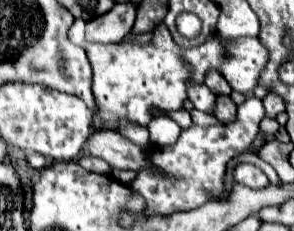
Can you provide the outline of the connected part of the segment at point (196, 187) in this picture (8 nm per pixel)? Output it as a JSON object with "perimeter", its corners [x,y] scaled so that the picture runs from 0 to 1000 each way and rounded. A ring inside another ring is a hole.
{"perimeter":[[[847,416],[806,468],[806,519],[759,545],[650,545],[622,563],[609,606],[588,632],[520,632],[514,641],[514,701],[527,727],[554,736],[561,762],[534,762],[507,736],[473,745],[439,814],[486,840],[500,874],[500,926],[588,926],[609,909],[656,909],[711,866],[738,866],[759,840],[759,762],[772,701],[786,684],[820,675],[833,649],[854,641],[874,571],[881,528],[895,519],[901,476],[874,416]]]}

